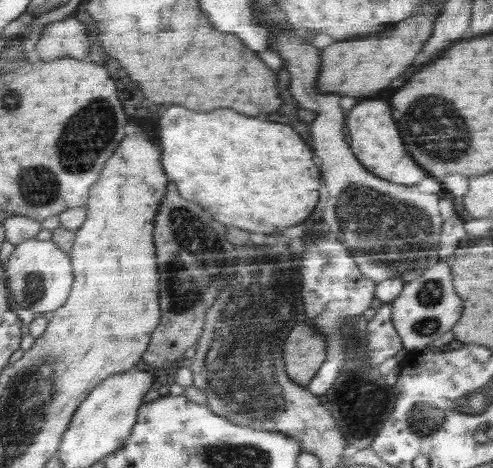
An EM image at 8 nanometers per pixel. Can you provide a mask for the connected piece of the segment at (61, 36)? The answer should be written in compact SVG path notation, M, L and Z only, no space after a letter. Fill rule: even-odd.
M71 16L49 24L44 29L37 50L46 62L68 57L84 60L92 50L88 28L77 17Z

